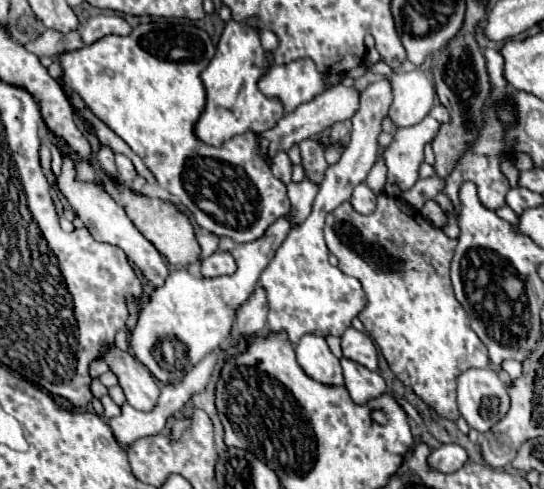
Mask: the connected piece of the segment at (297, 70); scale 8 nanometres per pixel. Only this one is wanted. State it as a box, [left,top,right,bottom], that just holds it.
[260,57,328,113]

